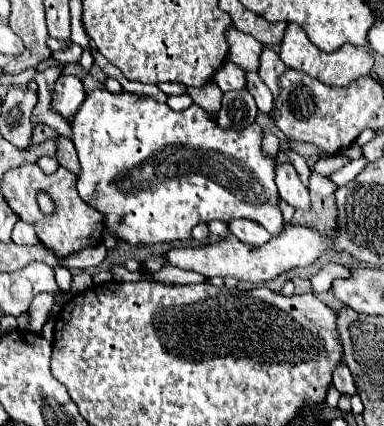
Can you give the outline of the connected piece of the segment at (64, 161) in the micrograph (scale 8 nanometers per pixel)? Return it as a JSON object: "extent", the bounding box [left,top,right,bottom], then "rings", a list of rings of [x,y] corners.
{"extent":[56,136,80,176],"rings":[[[58,136],[58,156],[56,160],[60,162],[60,166],[68,168],[70,172],[74,172],[76,176],[80,174],[80,162],[78,162],[78,154],[76,148],[70,140],[66,140],[64,136]]]}

